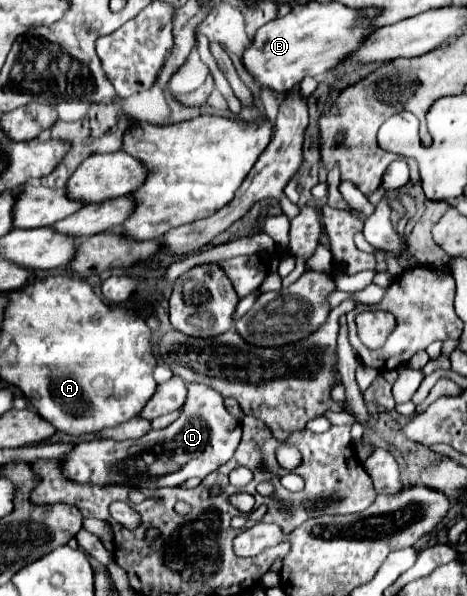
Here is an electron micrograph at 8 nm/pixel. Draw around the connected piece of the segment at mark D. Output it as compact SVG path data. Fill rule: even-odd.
M187 383L185 405L181 407L179 419L173 421L169 427L165 427L161 431L149 431L147 435L143 435L137 441L133 441L133 439L129 439L129 441L93 439L93 441L77 443L77 447L63 459L63 471L67 477L71 477L79 483L97 483L97 485L127 483L127 485L149 487L149 489L175 487L191 477L205 479L209 473L217 471L221 465L225 465L233 457L239 441L241 441L241 423L227 413L227 409L223 405L223 397L213 387L207 387L203 383Z

